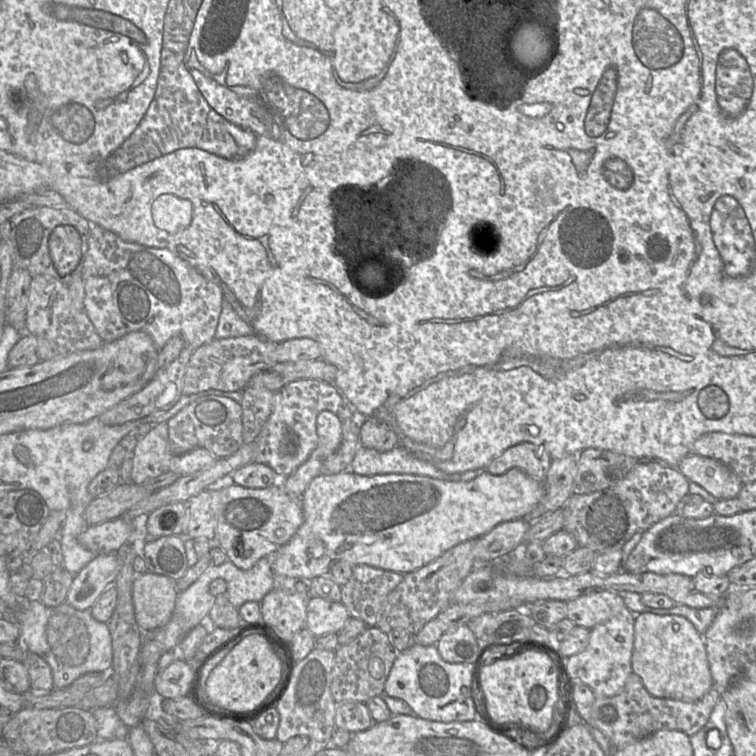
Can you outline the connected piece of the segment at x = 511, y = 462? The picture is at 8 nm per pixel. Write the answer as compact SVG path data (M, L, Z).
M523 442L506 449L500 456L485 467L492 475L503 475L512 468L522 470L532 479L543 483L552 458L541 445Z

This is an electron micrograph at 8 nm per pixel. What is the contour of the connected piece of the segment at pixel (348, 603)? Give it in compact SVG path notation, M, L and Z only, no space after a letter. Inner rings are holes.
M356 565L348 582L341 586L341 602L351 618L361 619L367 627L376 626L388 594L402 579L398 572Z

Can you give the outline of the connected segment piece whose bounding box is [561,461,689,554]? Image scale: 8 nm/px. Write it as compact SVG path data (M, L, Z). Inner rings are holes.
M659 461L638 462L620 481L611 487L585 495L571 495L561 507L563 530L570 533L579 547L587 547L597 554L622 550L636 533L644 533L652 525L675 513L682 498L689 493L689 480L676 468Z

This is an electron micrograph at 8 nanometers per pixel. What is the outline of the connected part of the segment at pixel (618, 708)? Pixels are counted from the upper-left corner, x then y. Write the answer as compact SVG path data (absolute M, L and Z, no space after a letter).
M631 673L623 690L612 697L596 697L589 711L589 725L600 730L614 749L620 749L658 730L679 730L689 737L700 731L708 722L712 710L721 698L721 691L712 687L697 701L681 701L652 696L641 678Z

